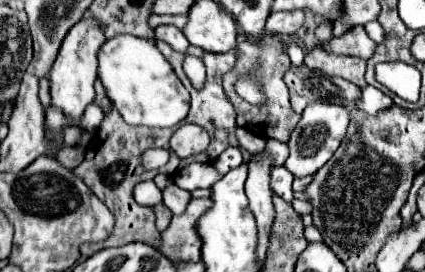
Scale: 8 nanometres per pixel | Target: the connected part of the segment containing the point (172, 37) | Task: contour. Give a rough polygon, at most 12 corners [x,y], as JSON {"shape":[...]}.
{"shape":[[159,25],[155,39],[181,53],[189,47],[183,31],[175,25]]}

